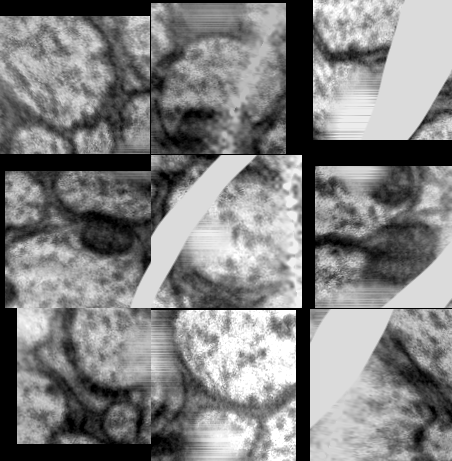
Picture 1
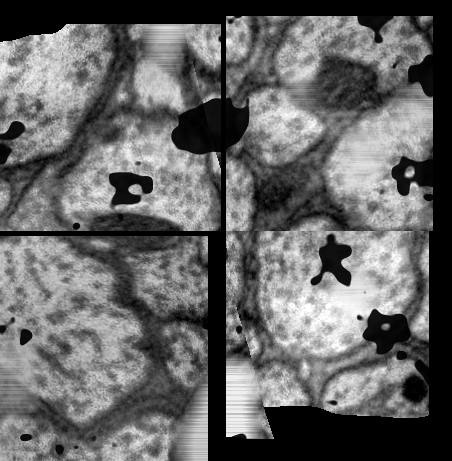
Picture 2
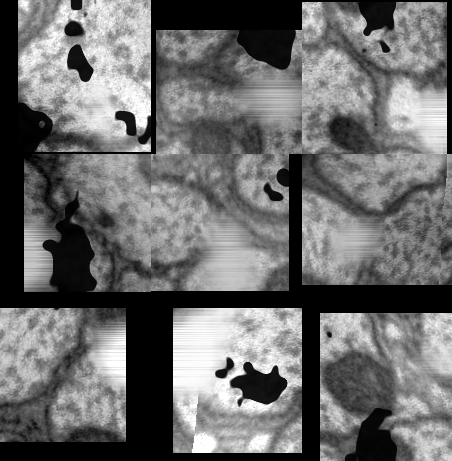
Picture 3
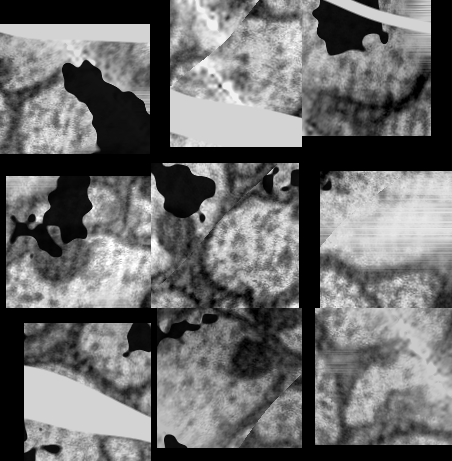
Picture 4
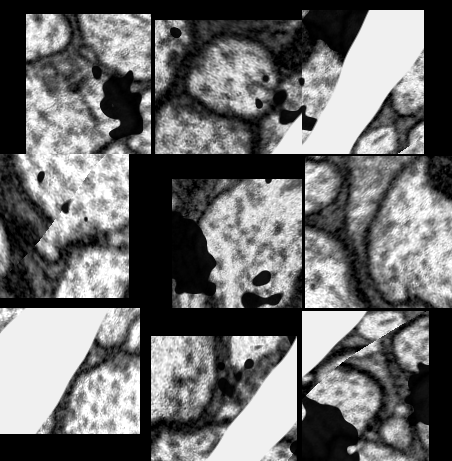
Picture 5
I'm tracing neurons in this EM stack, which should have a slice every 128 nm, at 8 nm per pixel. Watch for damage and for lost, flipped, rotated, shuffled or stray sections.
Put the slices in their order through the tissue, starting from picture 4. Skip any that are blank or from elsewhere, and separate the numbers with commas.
4, 3, 1, 5, 2

